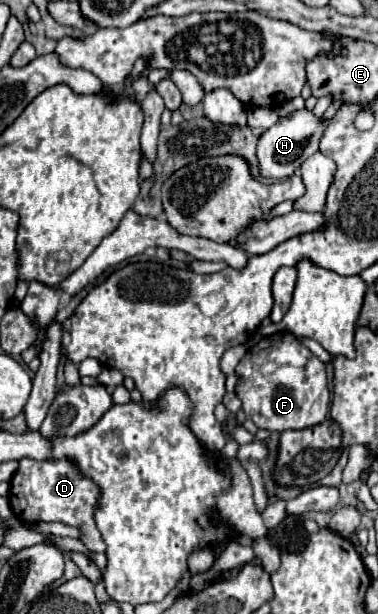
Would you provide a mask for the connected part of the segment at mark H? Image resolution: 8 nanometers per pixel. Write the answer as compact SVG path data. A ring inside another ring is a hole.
M307 109L295 111L287 117L281 117L273 127L269 127L257 143L257 161L259 161L259 173L267 179L283 179L291 177L293 171L313 153L319 151L319 139L325 131L325 121L321 117L313 115Z

